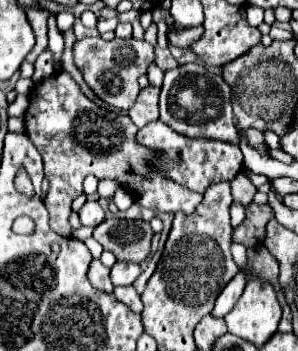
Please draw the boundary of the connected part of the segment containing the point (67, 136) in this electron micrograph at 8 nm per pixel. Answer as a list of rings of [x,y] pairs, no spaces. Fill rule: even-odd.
[[[54,72],[50,78],[34,84],[28,102],[30,104],[24,116],[24,126],[26,136],[44,158],[44,174],[50,182],[44,204],[50,212],[50,228],[54,232],[62,236],[72,234],[68,224],[72,210],[70,206],[72,200],[82,194],[82,180],[88,174],[100,180],[118,180],[118,184],[132,194],[134,204],[156,212],[192,214],[202,202],[200,194],[194,194],[160,174],[154,164],[162,162],[164,154],[150,152],[150,148],[142,148],[138,144],[138,128],[130,124],[126,114],[118,116],[88,100],[68,72]]]

